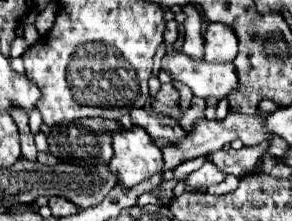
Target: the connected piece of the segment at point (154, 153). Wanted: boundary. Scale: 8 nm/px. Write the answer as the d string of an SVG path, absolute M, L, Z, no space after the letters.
M134 125L132 129L114 131L112 149L114 155L110 159L110 169L118 175L124 187L138 185L154 173L160 173L164 167L162 151L142 127Z

